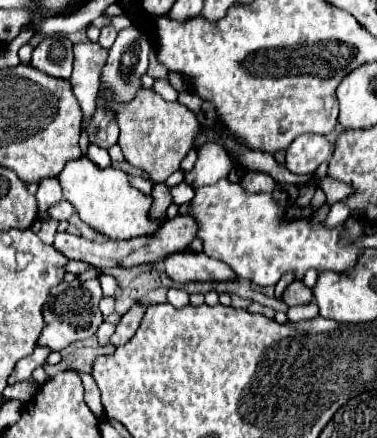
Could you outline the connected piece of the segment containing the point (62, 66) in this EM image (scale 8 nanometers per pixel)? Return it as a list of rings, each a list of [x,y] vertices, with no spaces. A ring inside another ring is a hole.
[[[47,36],[35,50],[31,58],[31,66],[37,70],[69,80],[73,66],[73,44],[67,38],[51,38]]]

